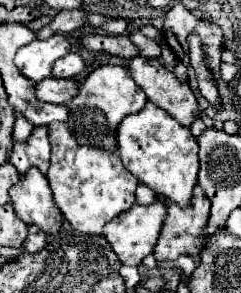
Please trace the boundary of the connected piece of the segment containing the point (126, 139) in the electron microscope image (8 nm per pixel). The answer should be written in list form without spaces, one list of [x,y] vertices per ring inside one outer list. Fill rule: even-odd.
[[[147,102],[141,112],[127,116],[121,122],[119,132],[119,156],[125,168],[155,194],[165,196],[167,200],[187,208],[193,198],[193,188],[197,186],[199,176],[199,144],[191,134],[191,128],[173,120],[165,110],[157,108],[153,102]]]

